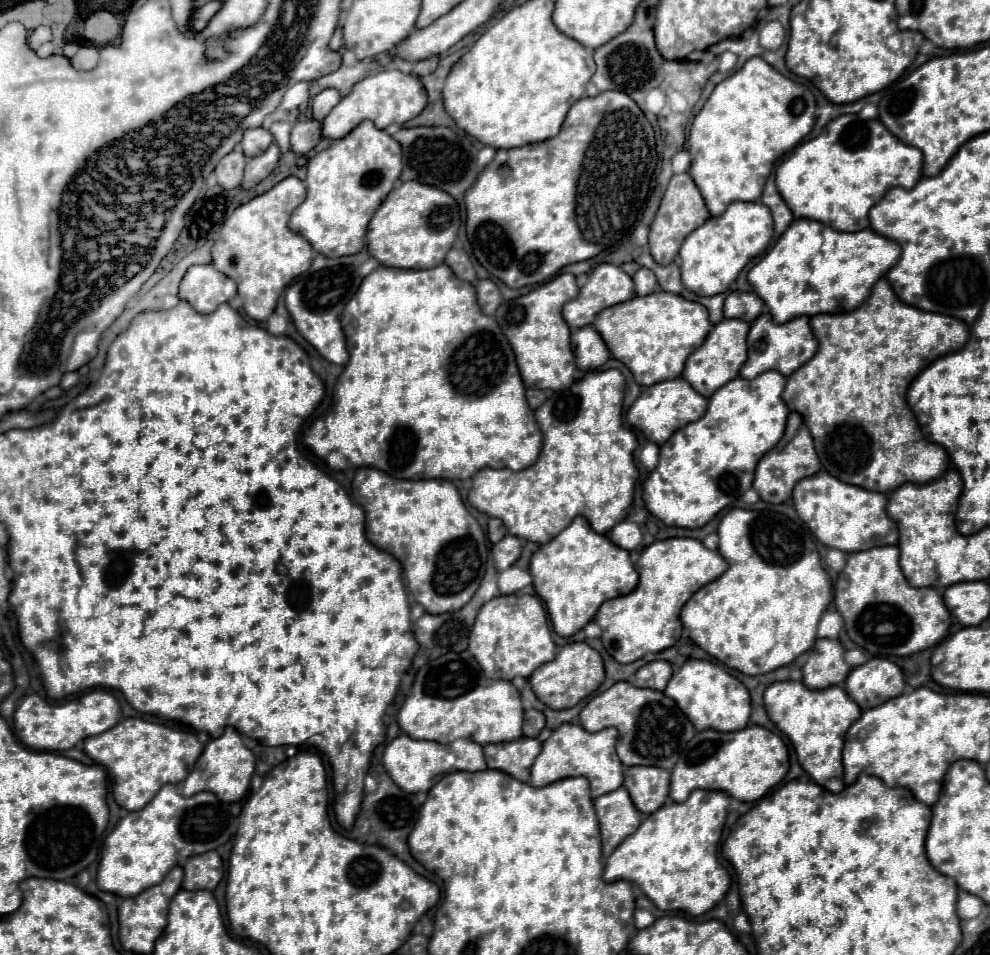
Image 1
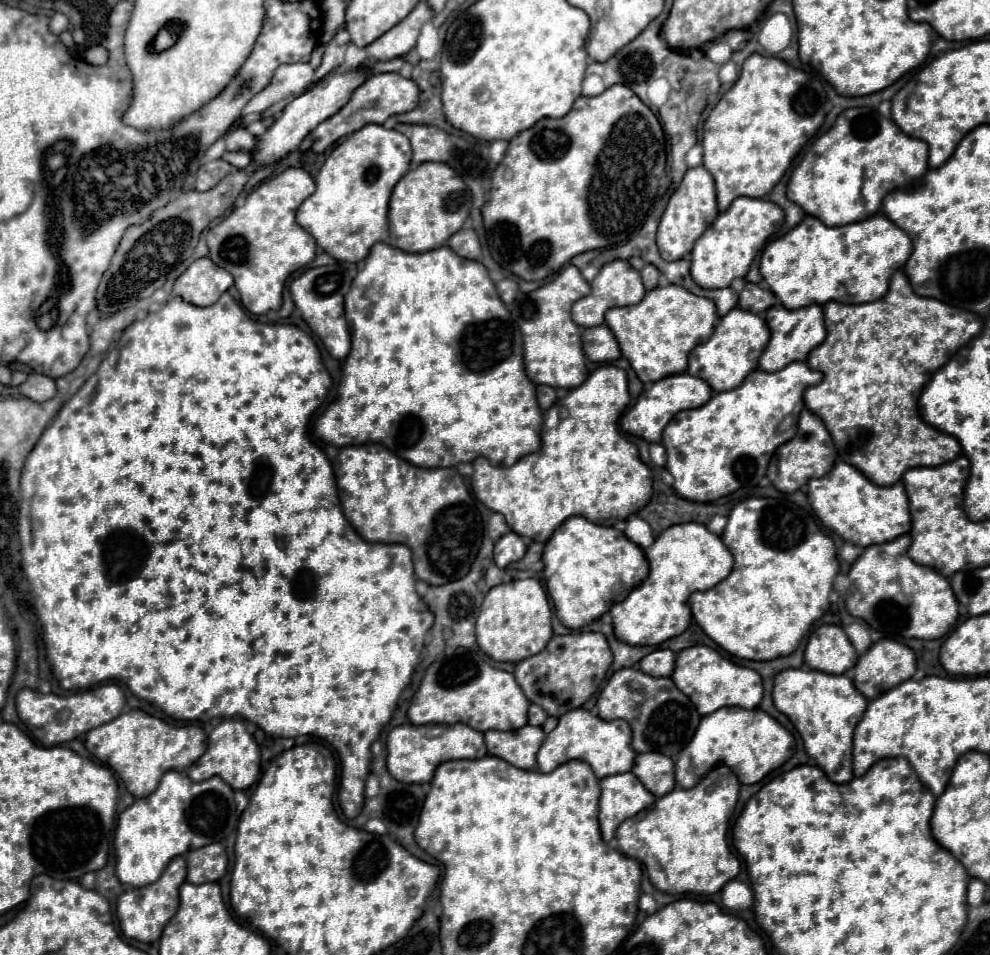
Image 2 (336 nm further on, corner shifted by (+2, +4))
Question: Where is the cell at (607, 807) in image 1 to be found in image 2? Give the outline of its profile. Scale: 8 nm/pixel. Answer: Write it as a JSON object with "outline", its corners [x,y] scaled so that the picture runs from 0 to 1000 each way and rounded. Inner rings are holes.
{"outline":[[[626,809],[618,814],[610,814],[606,818],[606,872],[612,883],[620,879],[622,866],[640,855],[642,851],[655,847],[663,835],[638,812],[638,809]]]}

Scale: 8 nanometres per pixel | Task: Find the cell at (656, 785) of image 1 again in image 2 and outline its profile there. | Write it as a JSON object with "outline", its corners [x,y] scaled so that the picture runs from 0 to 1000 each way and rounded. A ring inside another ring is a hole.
{"outline":[[[646,788],[646,791],[642,791],[638,809],[663,835],[669,835],[683,824],[683,820],[681,820],[681,797],[669,788]]]}

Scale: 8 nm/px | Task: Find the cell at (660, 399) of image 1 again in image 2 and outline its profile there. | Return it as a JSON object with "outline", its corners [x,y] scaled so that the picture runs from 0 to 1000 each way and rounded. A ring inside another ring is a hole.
{"outline":[[[685,391],[685,393],[677,393],[671,395],[663,401],[659,401],[657,407],[653,407],[642,424],[628,437],[626,447],[638,455],[644,455],[648,460],[653,460],[655,464],[667,464],[669,462],[669,451],[675,445],[675,441],[689,428],[703,428],[709,426],[715,418],[719,416],[719,407],[717,403],[713,403],[713,399],[699,395],[695,391]]]}

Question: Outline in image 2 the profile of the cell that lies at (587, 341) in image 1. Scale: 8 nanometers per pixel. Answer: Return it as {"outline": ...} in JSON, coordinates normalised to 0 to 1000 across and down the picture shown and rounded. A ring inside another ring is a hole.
{"outline":[[[612,340],[590,345],[588,363],[590,363],[592,374],[602,380],[616,380],[626,374],[624,359]]]}

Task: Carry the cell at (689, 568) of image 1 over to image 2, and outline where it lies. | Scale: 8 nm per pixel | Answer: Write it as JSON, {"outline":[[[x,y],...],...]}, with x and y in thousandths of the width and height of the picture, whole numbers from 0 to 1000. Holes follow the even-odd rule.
{"outline":[[[687,548],[675,552],[651,579],[657,592],[655,604],[648,613],[640,615],[630,629],[620,631],[616,638],[622,669],[638,677],[667,675],[673,669],[691,663],[699,648],[695,625],[701,619],[713,619],[731,608],[741,592],[741,583],[729,564],[707,548]]]}

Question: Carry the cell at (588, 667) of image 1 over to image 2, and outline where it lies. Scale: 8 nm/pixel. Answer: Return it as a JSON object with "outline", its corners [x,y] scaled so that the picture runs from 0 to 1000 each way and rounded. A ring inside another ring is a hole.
{"outline":[[[608,663],[560,665],[556,673],[539,688],[521,694],[519,709],[535,736],[545,738],[554,749],[568,751],[576,742],[588,740],[606,719],[618,694],[618,682]]]}

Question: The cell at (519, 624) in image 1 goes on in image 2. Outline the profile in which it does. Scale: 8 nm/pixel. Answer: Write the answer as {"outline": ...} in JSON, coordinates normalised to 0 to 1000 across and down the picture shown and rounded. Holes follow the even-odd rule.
{"outline":[[[541,606],[515,608],[501,613],[489,625],[483,650],[481,650],[481,671],[485,680],[499,692],[523,694],[539,684],[545,684],[558,667],[556,654],[556,634],[549,615]]]}

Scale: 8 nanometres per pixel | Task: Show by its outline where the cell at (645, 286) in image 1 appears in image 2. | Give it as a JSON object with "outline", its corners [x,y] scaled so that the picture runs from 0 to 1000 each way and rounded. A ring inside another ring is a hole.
{"outline":[[[651,277],[651,282],[646,284],[646,290],[648,290],[648,296],[653,303],[661,303],[665,298],[667,284],[661,277]]]}

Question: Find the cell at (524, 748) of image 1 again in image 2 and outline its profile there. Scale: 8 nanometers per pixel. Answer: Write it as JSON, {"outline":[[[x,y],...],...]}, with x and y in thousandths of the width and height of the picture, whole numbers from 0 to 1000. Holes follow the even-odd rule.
{"outline":[[[529,759],[521,765],[491,765],[493,791],[505,793],[523,805],[541,805],[541,788],[549,776],[552,768],[547,761]]]}

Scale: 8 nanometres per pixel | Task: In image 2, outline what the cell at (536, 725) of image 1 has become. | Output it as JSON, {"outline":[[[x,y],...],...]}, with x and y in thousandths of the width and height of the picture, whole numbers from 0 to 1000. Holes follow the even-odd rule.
{"outline":[[[535,738],[533,742],[533,757],[535,759],[547,759],[552,755],[552,745],[545,738]]]}

